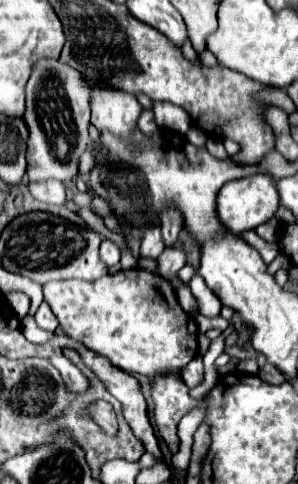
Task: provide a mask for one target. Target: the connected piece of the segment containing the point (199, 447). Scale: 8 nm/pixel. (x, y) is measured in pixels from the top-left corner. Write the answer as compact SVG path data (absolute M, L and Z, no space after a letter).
M200 425L200 429L194 435L194 455L196 455L196 459L204 457L202 453L206 451L206 445L208 445L208 429L204 425Z

